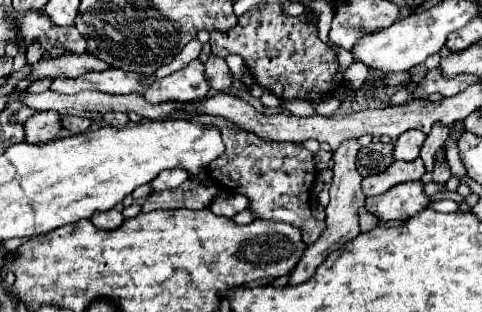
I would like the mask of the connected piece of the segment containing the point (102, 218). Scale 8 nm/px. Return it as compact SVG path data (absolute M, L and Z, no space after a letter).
M117 203L117 207L111 207L109 211L97 211L97 213L91 217L91 223L93 223L95 227L107 229L107 231L117 229L117 227L121 227L123 221L125 221L125 217L123 217L121 211L123 211L123 205Z

